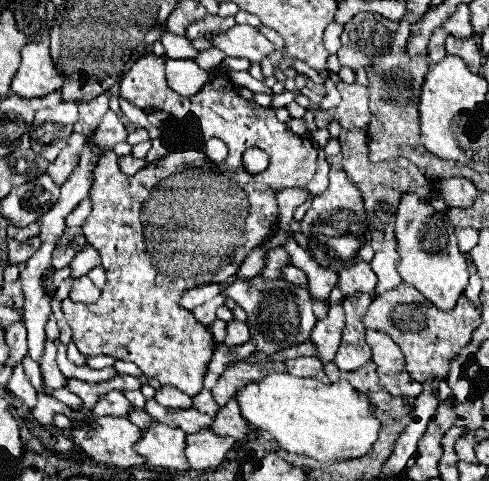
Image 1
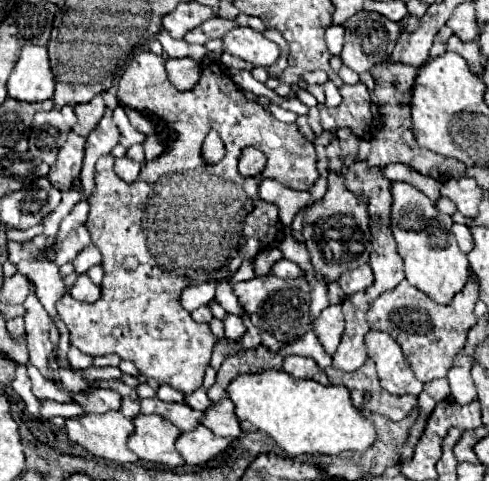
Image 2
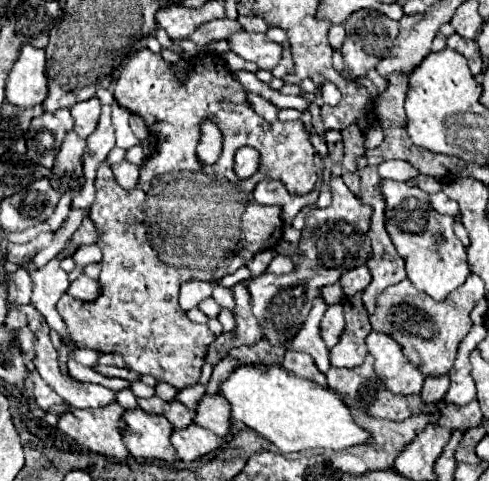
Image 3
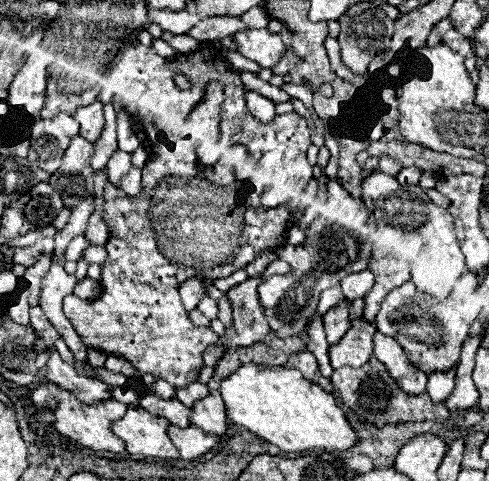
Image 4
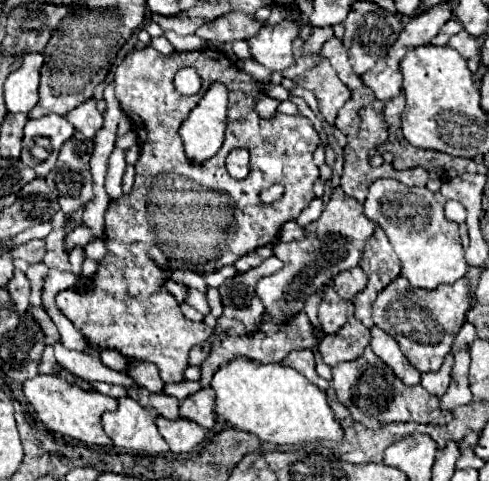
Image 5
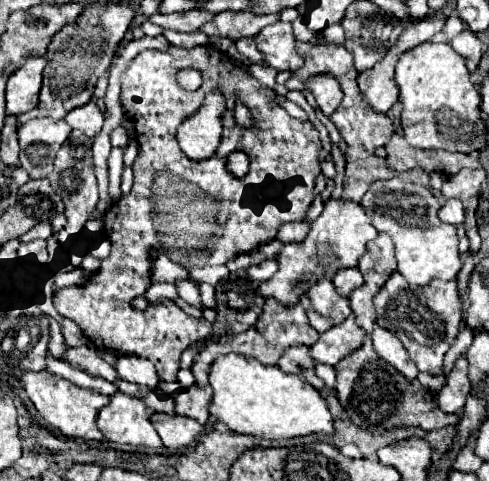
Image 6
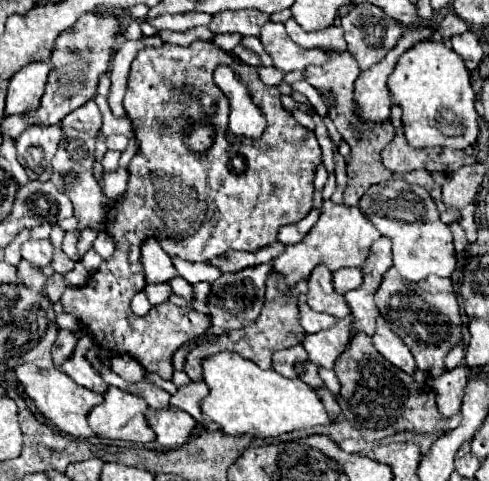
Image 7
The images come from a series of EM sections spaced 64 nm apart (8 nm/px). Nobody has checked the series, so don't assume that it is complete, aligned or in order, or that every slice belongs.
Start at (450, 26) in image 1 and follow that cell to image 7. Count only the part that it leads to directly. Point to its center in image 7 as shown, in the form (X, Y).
(473, 5)

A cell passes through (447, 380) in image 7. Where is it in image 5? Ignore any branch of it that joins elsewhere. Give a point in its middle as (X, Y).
(459, 394)

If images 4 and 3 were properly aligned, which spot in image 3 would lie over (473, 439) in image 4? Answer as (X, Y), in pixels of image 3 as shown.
(469, 436)

